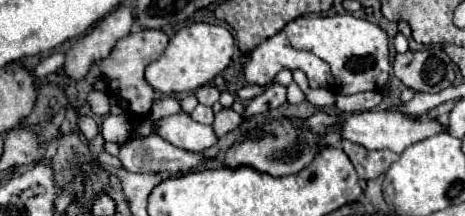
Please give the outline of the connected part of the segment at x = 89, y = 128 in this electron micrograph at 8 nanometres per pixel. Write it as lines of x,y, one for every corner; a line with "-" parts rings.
79,117
77,125
79,125
79,131
81,131
89,141
99,133
99,127
97,127
97,123
95,123
93,117

